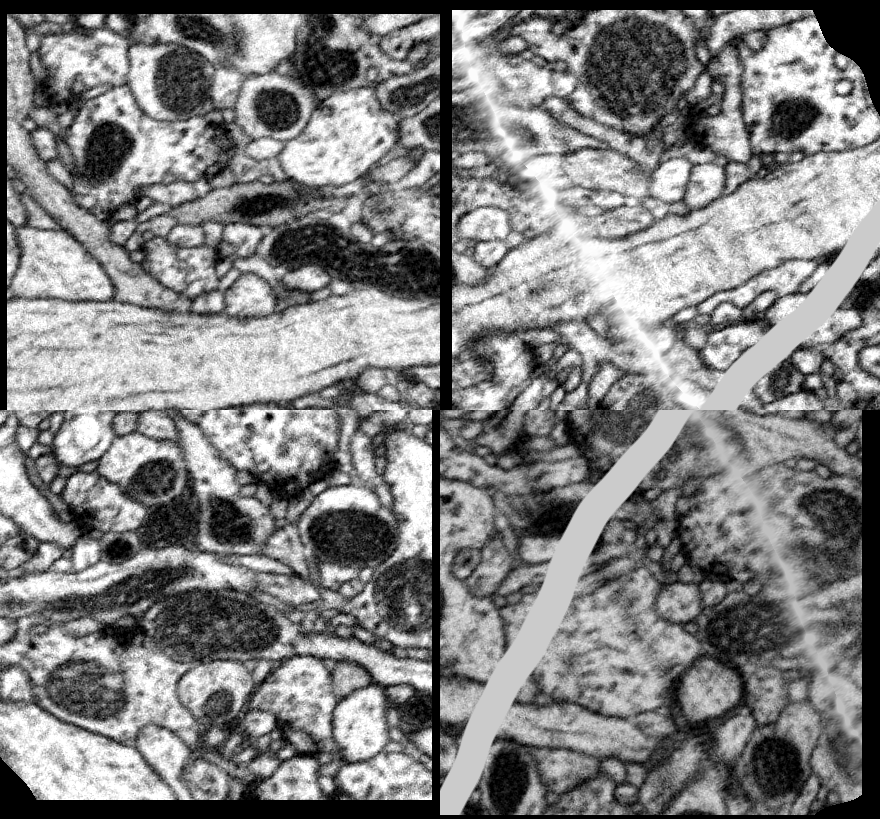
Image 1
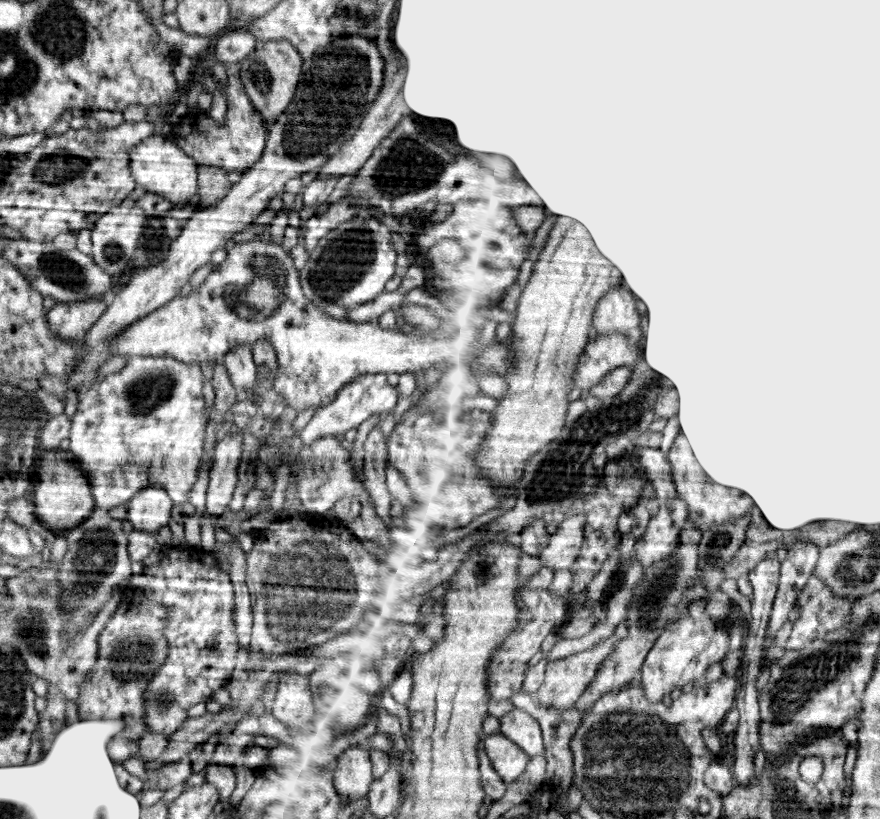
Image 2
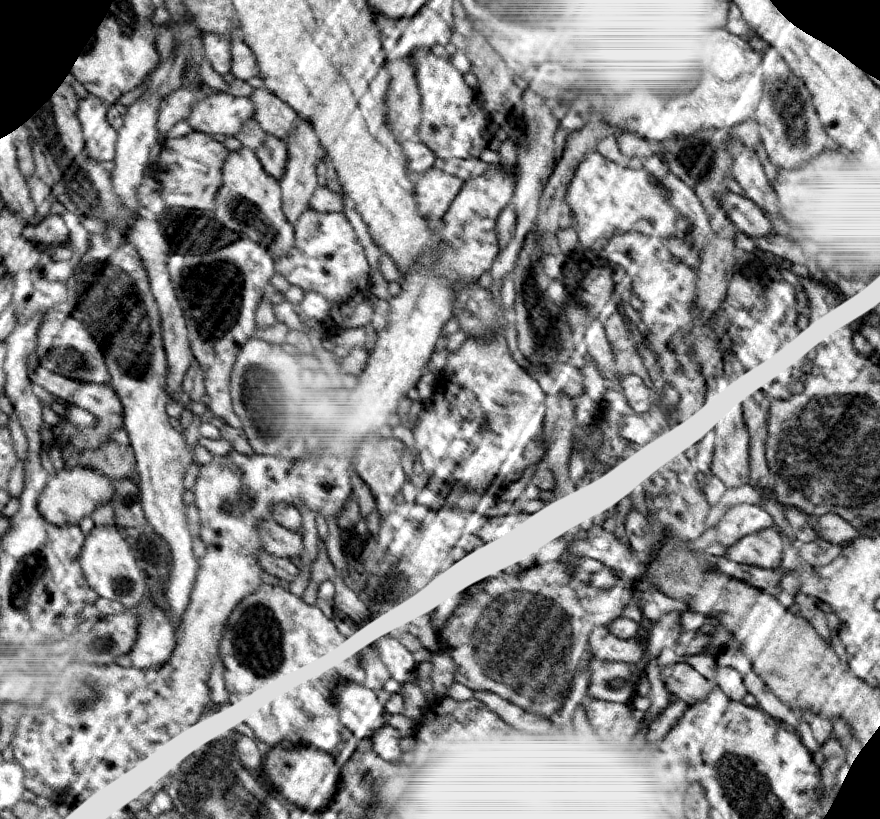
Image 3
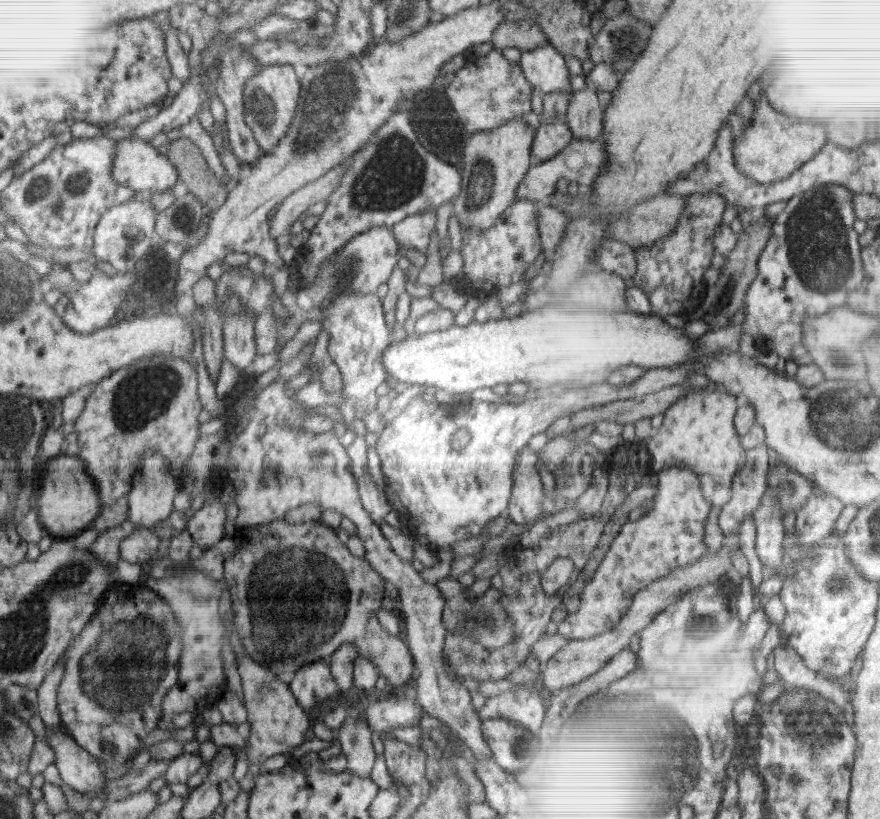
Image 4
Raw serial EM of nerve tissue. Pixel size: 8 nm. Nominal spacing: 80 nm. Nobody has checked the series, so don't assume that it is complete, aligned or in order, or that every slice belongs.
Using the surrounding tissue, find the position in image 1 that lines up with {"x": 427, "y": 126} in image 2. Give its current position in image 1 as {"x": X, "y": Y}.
{"x": 188, "y": 528}

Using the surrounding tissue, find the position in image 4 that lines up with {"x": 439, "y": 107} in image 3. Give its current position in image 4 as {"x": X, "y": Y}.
{"x": 681, "y": 254}

